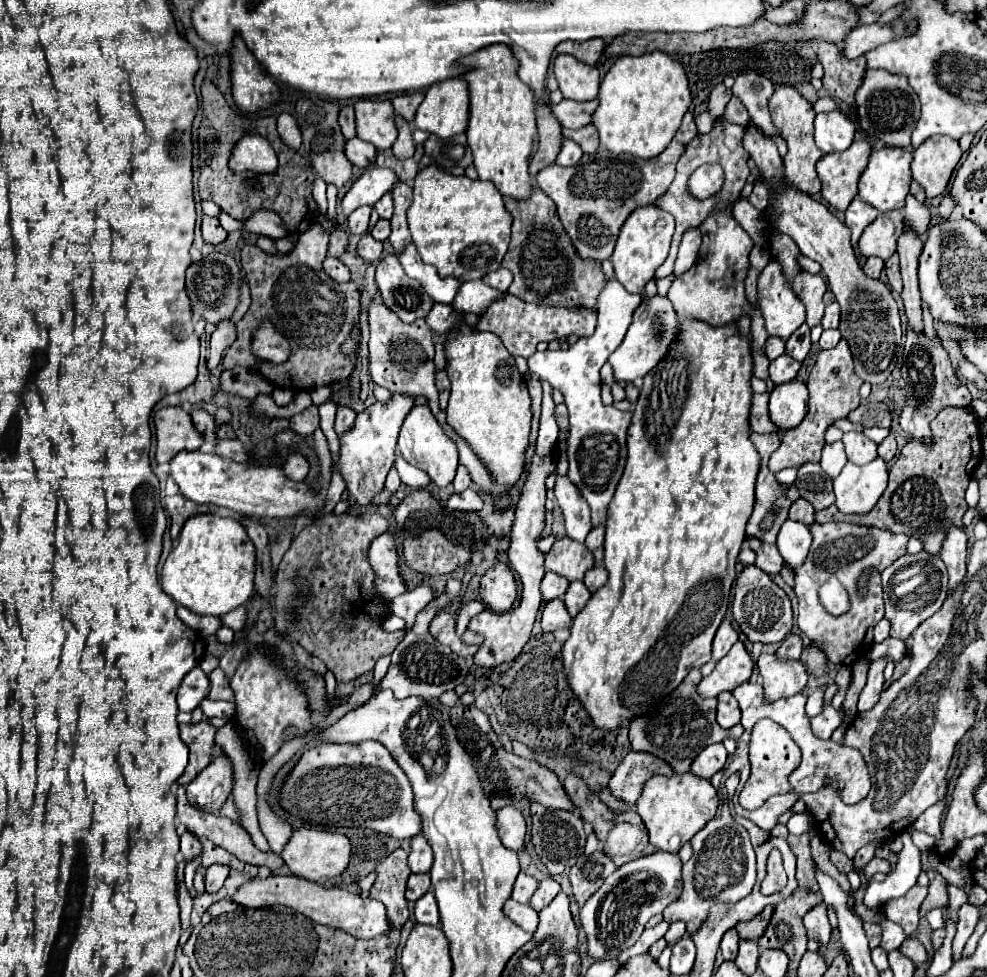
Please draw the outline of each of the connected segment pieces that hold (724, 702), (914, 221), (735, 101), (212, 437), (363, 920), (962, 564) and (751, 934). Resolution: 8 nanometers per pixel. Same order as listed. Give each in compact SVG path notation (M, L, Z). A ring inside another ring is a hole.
M730 691L718 695L718 723L724 729L730 729L732 725L740 723L740 707Z
M908 195L906 197L906 207L902 211L904 211L904 223L908 223L906 227L914 235L922 237L928 231L928 225L930 225L930 219L932 219L930 209L924 203L918 203L912 195Z
M732 97L732 99L730 99L730 103L726 105L726 111L724 111L722 117L724 117L726 121L738 123L738 125L746 125L746 123L750 121L748 111L746 111L746 107L742 105L742 101L740 101L738 97Z
M192 409L192 411L190 411L190 417L192 417L196 429L204 435L204 439L210 441L210 443L214 443L214 441L216 441L214 417L212 417L208 411L204 411L204 409Z
M268 875L266 879L252 877L248 883L238 887L238 891L230 897L234 903L240 903L244 907L270 907L270 905L284 905L290 907L304 917L320 923L330 925L334 929L342 929L358 939L372 939L376 935L382 935L388 931L388 919L386 909L376 899L362 899L360 895L354 895L346 889L338 887L322 887L318 883L300 879L300 877L280 877L280 875Z
M950 527L942 549L940 549L940 557L946 563L948 575L950 575L950 591L962 583L964 575L966 575L966 551L968 551L968 535L962 527Z
M768 905L760 917L754 917L748 923L738 923L736 931L740 939L760 939L760 935L764 935L764 927L768 927L768 919L772 919L772 911L774 905Z

